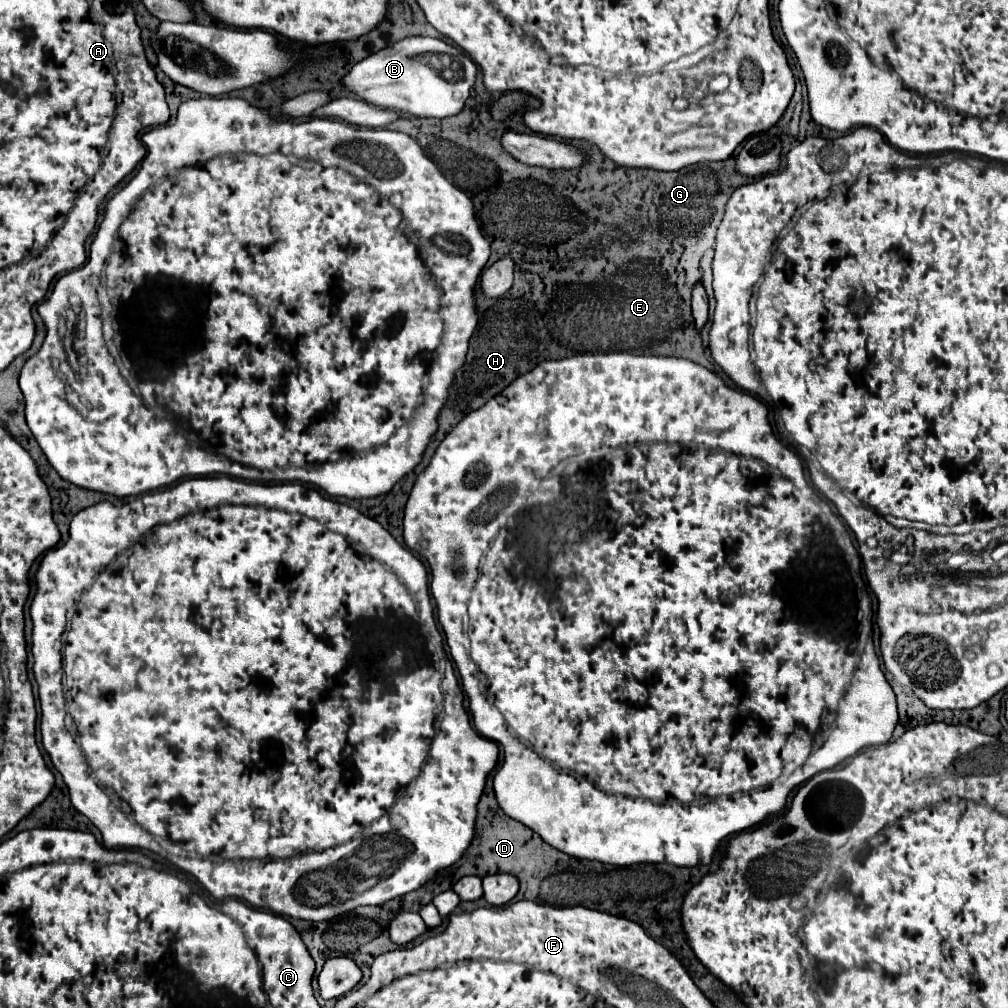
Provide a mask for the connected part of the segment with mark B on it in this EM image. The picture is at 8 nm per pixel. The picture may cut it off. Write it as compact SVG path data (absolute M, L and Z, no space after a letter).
M412 36L354 64L342 78L342 86L378 108L390 108L418 118L446 118L454 116L464 106L470 88L474 86L476 72L478 68L472 58L458 46L438 38Z

